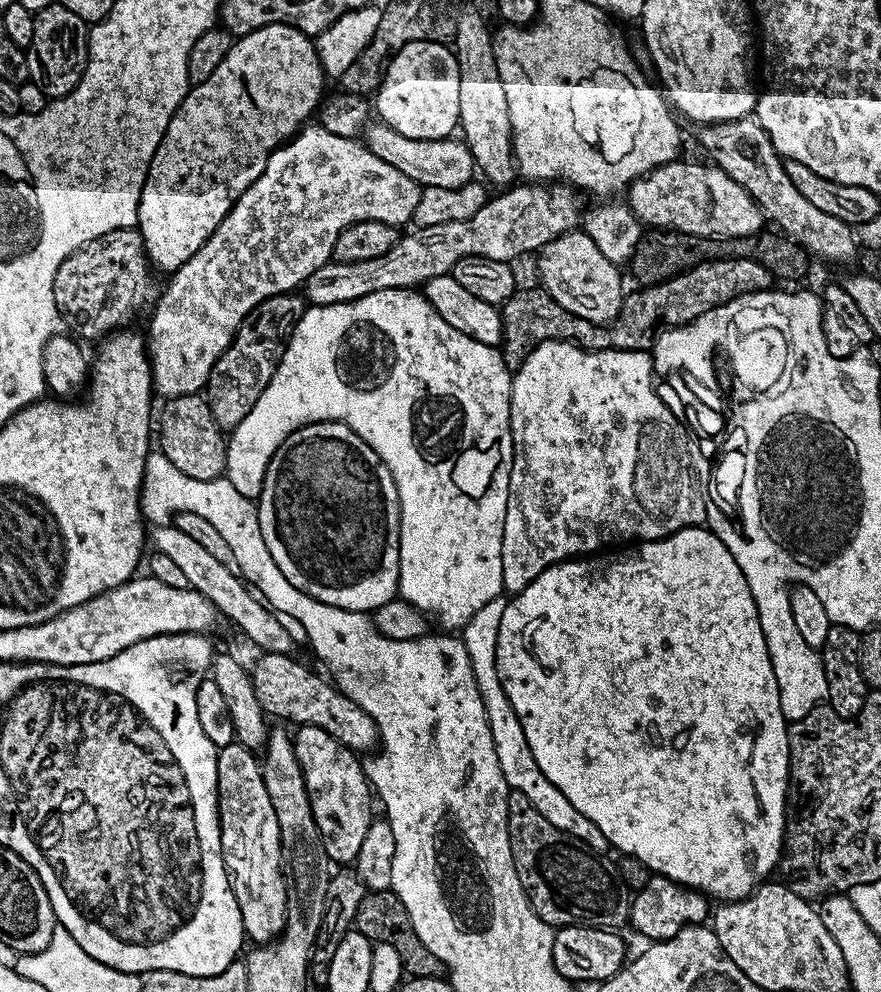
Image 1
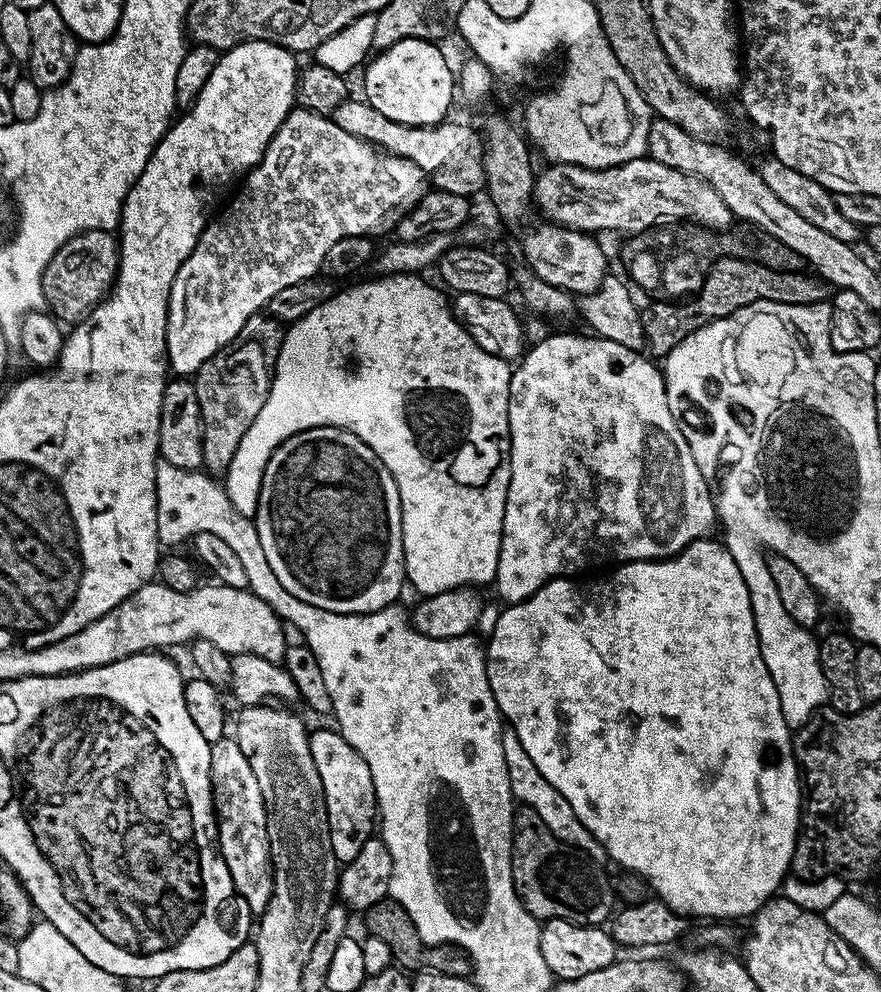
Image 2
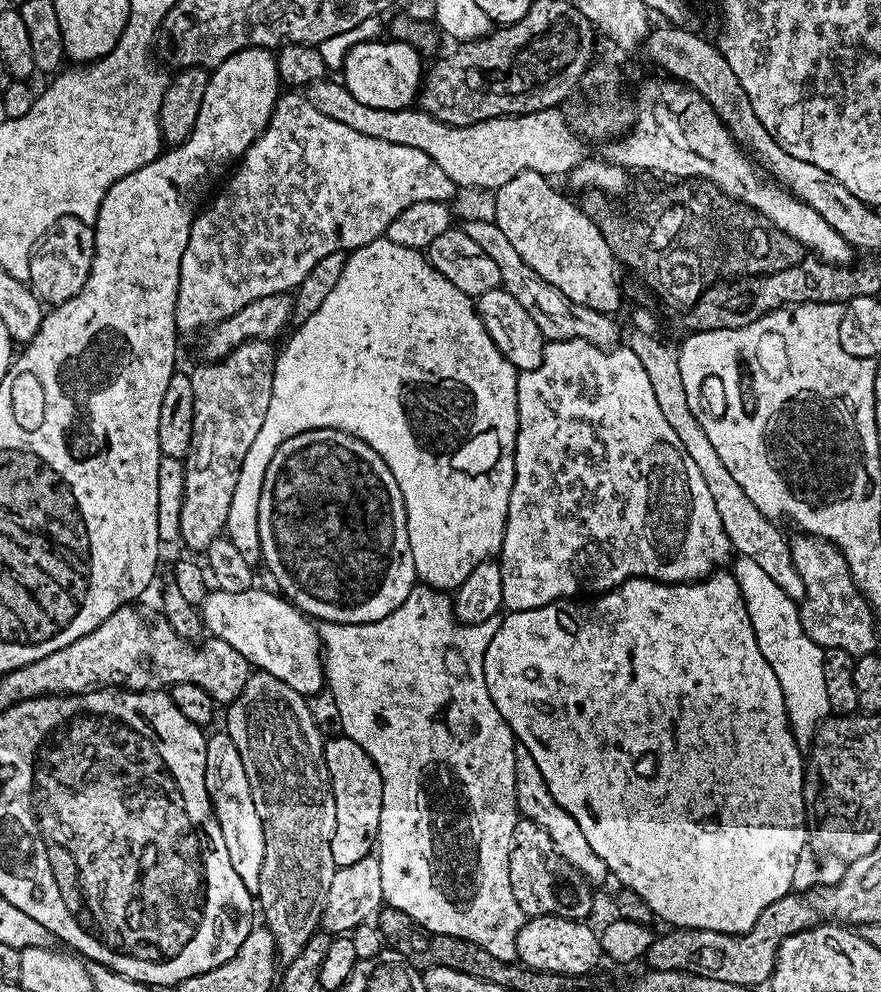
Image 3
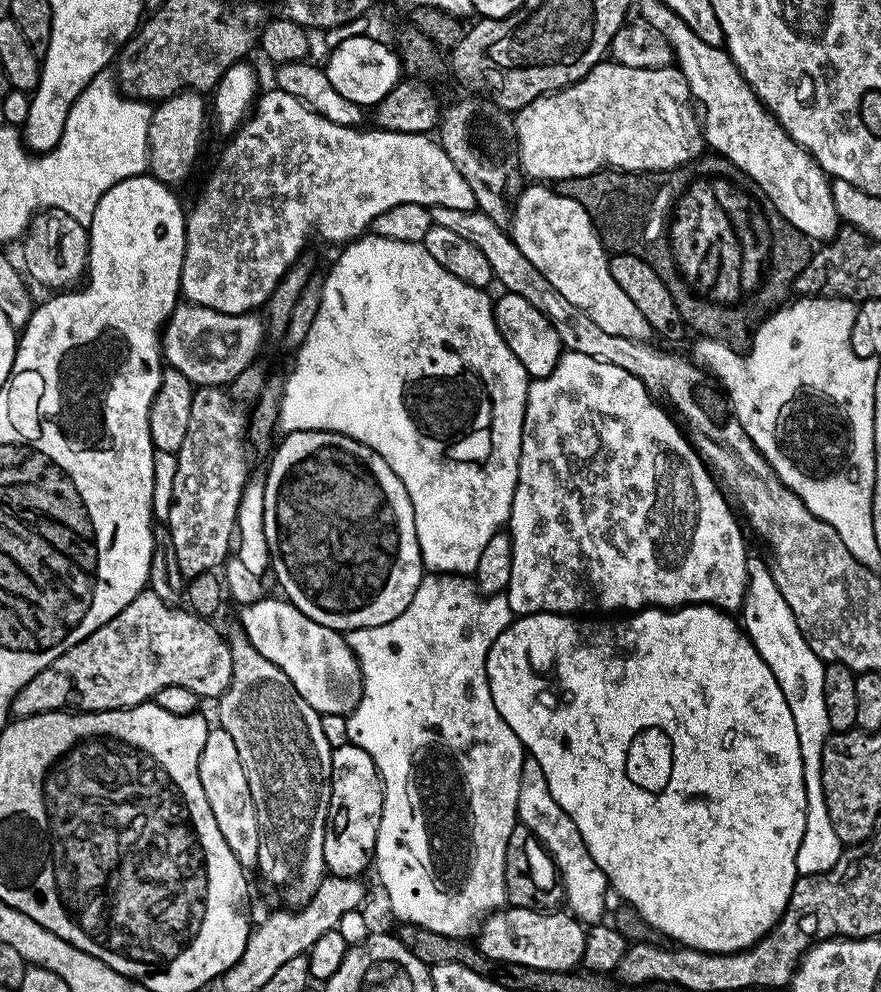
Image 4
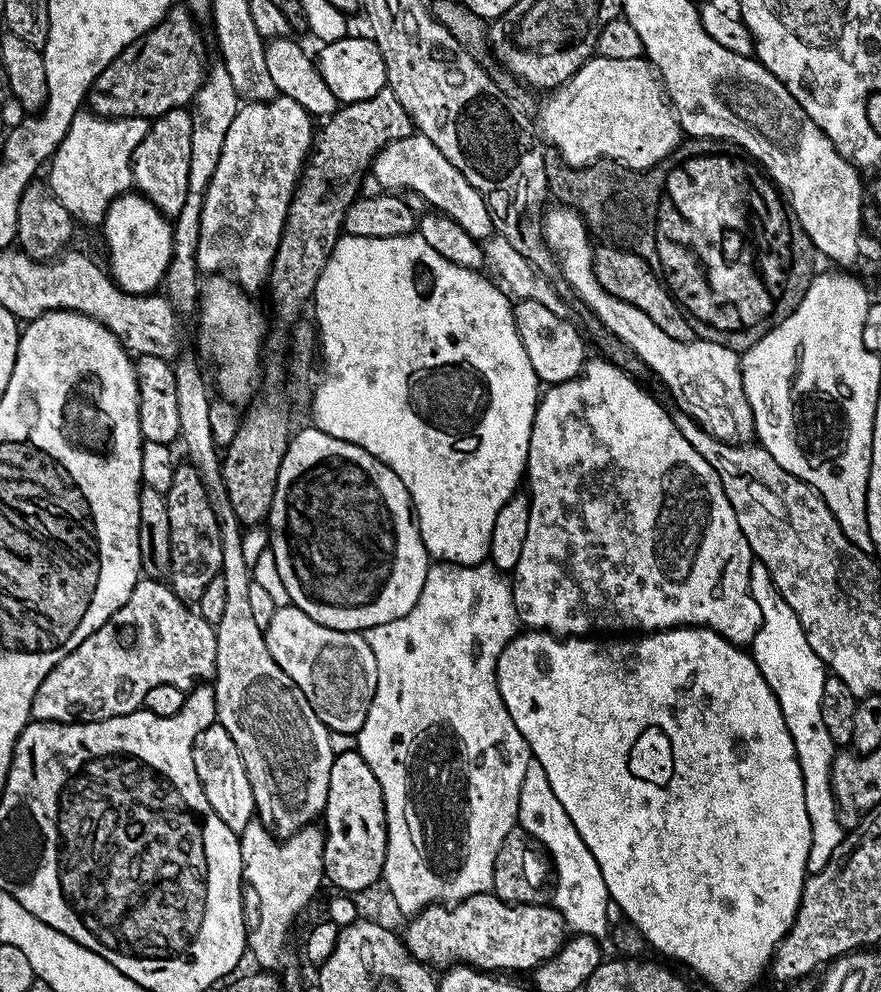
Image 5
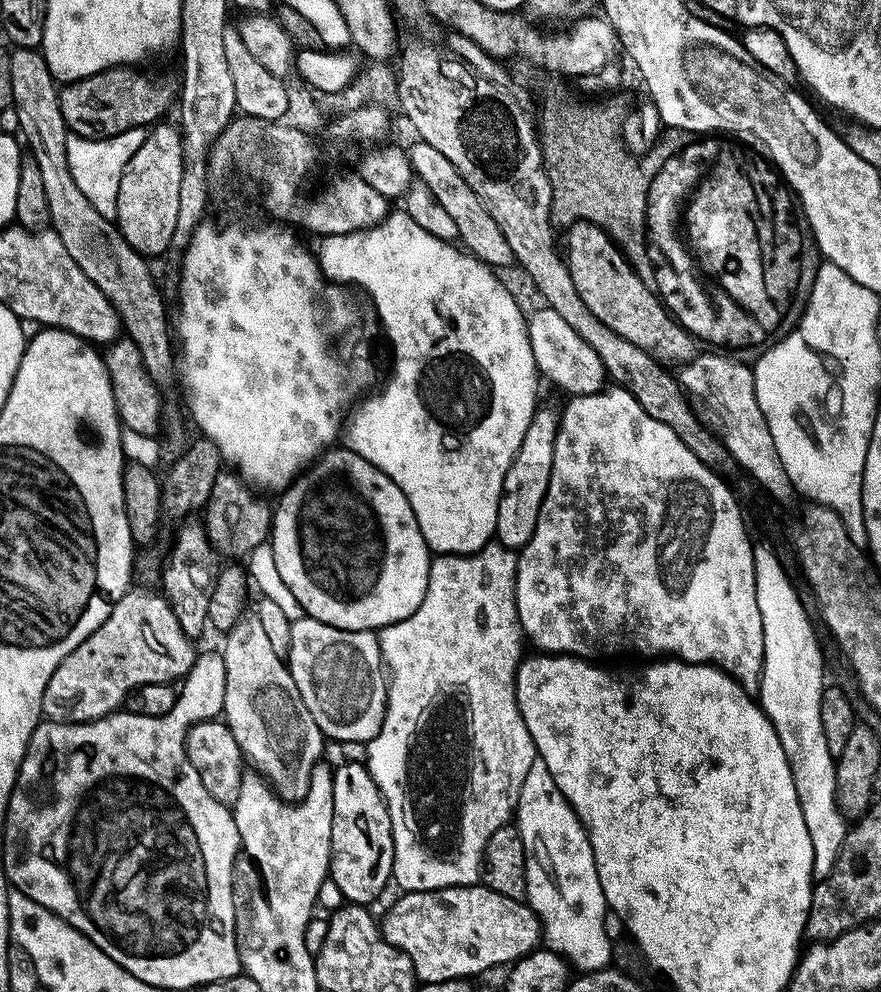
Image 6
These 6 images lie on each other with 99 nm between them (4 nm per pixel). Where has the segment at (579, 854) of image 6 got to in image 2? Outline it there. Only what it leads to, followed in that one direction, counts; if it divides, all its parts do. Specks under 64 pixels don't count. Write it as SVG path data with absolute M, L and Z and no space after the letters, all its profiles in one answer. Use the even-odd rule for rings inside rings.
M511 730L504 732L502 750L506 754L506 770L510 774L513 797L523 807L536 811L538 818L542 818L542 822L546 822L548 829L560 840L579 848L581 852L586 852L593 858L599 857L602 849L590 834L590 830L586 830L586 826L582 826L582 822L578 818L578 814L574 814L570 802L566 802L566 798L562 798L562 794L558 794L558 790L554 790L554 786L550 786L550 782L546 782L546 778L542 778L542 770L538 770L538 766L534 766L534 758L530 758L530 754L526 754L526 749L523 748L522 742L518 742L515 732Z

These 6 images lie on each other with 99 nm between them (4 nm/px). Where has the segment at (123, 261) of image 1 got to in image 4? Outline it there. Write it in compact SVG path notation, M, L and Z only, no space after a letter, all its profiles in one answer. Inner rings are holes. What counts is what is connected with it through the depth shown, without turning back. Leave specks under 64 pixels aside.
M45 208L27 221L26 231L22 237L24 244L23 271L29 281L41 284L44 288L64 290L76 279L85 275L88 267L88 229L79 224L70 214L57 208Z

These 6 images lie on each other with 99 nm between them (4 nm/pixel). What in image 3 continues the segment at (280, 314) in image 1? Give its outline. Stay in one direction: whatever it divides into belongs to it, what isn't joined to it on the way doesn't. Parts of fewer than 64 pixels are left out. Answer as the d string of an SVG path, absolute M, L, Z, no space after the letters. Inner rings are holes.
M248 340L221 360L200 362L190 375L194 386L194 430L188 455L184 457L184 498L180 503L180 535L188 548L200 554L207 553L215 540L226 532L226 518L230 514L230 502L234 498L234 486L238 486L238 474L242 458L254 443L254 434L262 430L266 410L270 410L272 393L272 369L274 348L267 340Z

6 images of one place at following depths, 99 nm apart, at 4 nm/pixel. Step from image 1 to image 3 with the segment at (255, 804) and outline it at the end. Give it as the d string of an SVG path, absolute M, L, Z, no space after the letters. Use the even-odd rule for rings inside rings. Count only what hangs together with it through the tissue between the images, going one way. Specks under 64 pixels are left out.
M220 730L207 737L206 746L206 790L212 803L212 811L222 830L222 838L226 838L226 850L230 853L230 866L242 878L242 886L255 894L258 890L258 878L262 878L262 854L264 853L264 835L262 822L258 822L258 814L254 810L254 798L250 794L250 778L246 778L246 766L242 766L242 754L238 754L238 746L228 736L227 731Z

